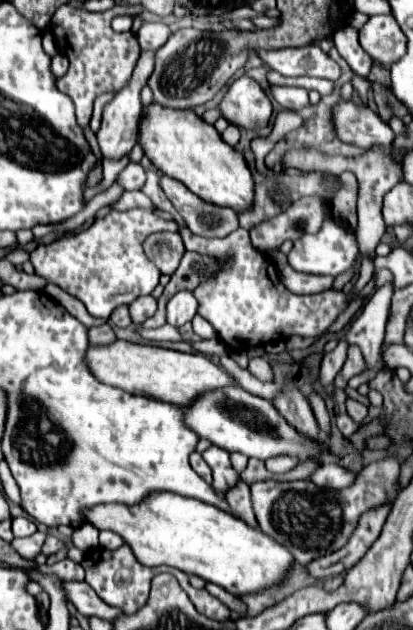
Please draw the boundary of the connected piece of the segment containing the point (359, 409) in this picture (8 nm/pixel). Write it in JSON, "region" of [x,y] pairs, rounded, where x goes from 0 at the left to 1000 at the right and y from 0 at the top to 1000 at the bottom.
{"region":[[[838,632],[838,651],[843,651],[843,660],[857,663],[857,670],[877,670],[891,660],[891,648],[857,632]]]}

